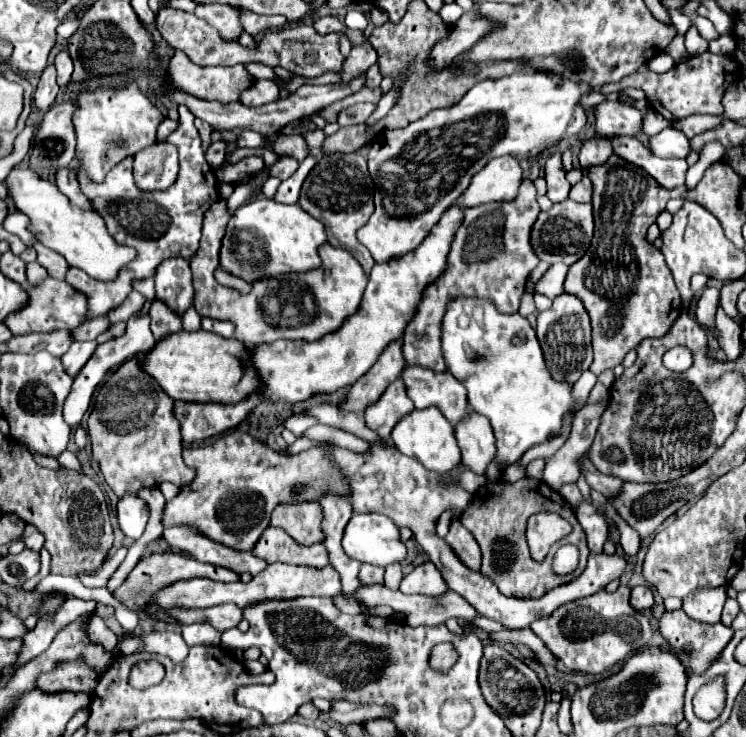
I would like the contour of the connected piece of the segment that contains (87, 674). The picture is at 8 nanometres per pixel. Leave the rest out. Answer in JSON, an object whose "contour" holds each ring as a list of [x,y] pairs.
{"contour":[[[66,662],[60,664],[52,672],[44,672],[38,676],[38,688],[48,690],[48,692],[60,692],[60,690],[70,690],[70,692],[86,692],[92,694],[96,688],[98,674],[84,662]]]}

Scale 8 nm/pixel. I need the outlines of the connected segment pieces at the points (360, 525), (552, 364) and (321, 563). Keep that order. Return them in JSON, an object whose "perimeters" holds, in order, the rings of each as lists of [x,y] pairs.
{"perimeters":[[[[354,514],[346,526],[342,546],[352,560],[366,562],[366,564],[380,566],[380,568],[402,562],[408,556],[408,548],[400,540],[400,528],[392,520],[384,518],[382,514]]],[[[560,294],[554,298],[552,308],[546,312],[538,314],[538,324],[536,324],[538,340],[544,350],[546,364],[556,380],[566,380],[566,382],[576,382],[584,370],[590,368],[592,364],[592,326],[588,312],[584,310],[584,304],[580,298],[574,298],[572,294]]],[[[266,528],[256,546],[252,548],[252,554],[272,562],[288,562],[288,564],[308,564],[316,568],[328,566],[328,550],[324,550],[322,544],[312,546],[300,546],[296,540],[288,538],[288,534],[280,528]]]]}

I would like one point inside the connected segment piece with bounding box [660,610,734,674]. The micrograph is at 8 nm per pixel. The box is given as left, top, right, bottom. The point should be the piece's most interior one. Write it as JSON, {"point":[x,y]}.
{"point":[697,644]}

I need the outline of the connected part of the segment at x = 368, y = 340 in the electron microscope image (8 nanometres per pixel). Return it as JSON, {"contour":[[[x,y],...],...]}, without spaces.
{"contour":[[[454,204],[412,254],[392,258],[392,262],[376,262],[368,276],[360,310],[352,314],[352,318],[346,318],[340,330],[316,342],[276,340],[272,344],[256,346],[256,350],[252,350],[252,362],[264,380],[264,392],[260,396],[270,402],[300,402],[312,394],[332,394],[364,376],[384,348],[404,334],[404,328],[416,314],[424,288],[444,274],[448,250],[462,220],[464,210]]]}

